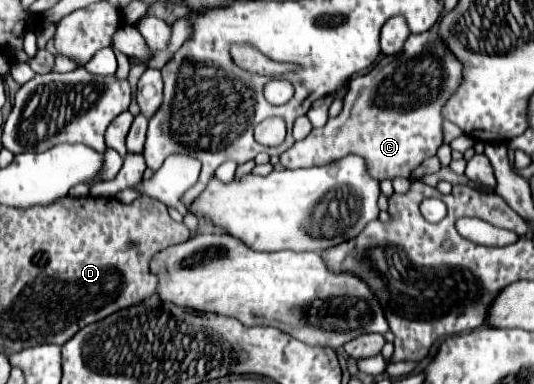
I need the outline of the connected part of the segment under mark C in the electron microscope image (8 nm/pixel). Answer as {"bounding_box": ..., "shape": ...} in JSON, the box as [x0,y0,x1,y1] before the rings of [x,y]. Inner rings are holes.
{"bounding_box":[280,28,464,180],"shape":[[[436,28],[422,32],[422,34],[410,34],[404,42],[402,52],[394,56],[382,56],[380,62],[364,76],[356,76],[348,84],[348,92],[344,96],[344,108],[336,118],[328,118],[326,126],[314,128],[304,140],[294,142],[290,150],[286,150],[280,156],[280,164],[284,168],[308,168],[308,166],[324,166],[326,162],[334,162],[348,154],[360,154],[366,158],[370,166],[370,174],[378,180],[384,178],[408,178],[414,180],[414,170],[430,156],[436,154],[436,150],[444,144],[444,132],[442,132],[442,108],[452,98],[452,94],[458,90],[458,86],[464,80],[464,68],[462,62],[454,56],[454,52],[448,48],[446,40],[440,36]]]}

